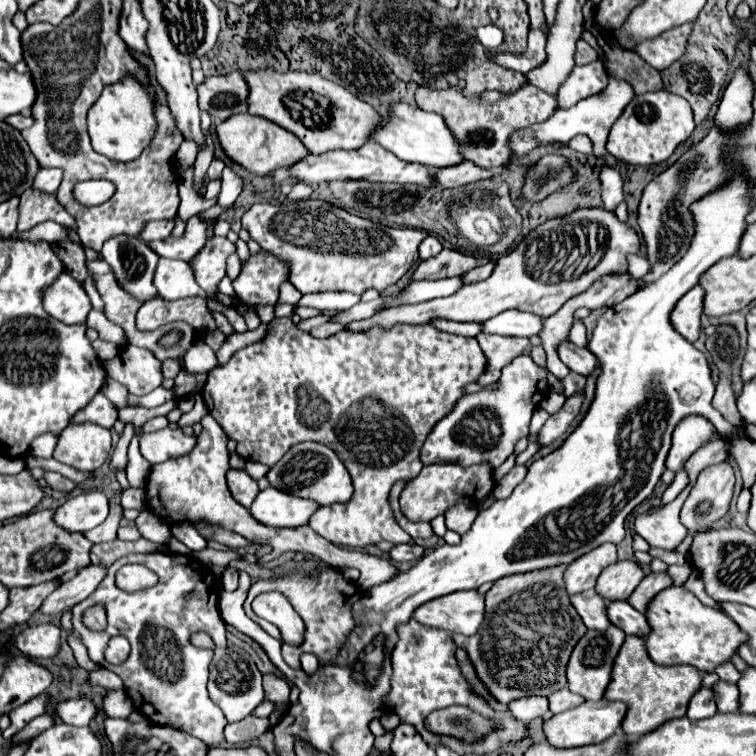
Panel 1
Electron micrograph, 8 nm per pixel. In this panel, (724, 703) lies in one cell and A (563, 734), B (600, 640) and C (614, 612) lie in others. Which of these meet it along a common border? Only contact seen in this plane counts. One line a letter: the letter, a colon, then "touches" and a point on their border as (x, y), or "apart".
A: apart
B: apart
C: apart

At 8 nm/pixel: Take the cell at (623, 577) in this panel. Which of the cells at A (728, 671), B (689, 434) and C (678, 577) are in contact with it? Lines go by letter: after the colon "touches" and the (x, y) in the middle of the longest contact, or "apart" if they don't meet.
A: apart
B: apart
C: apart

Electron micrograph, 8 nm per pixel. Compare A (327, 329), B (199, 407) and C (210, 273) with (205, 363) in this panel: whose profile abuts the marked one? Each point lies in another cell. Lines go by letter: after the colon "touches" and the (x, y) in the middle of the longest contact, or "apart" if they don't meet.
A: apart
B: apart
C: apart

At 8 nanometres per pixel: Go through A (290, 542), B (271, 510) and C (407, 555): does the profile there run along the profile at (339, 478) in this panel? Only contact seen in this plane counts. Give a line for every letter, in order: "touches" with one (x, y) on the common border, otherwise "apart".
A: apart
B: touches (294, 494)
C: apart

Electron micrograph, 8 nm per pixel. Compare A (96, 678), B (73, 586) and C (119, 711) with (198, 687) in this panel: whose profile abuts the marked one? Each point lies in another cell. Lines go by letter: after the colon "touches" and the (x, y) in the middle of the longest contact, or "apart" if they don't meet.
A: touches (114, 673)
B: touches (91, 593)
C: touches (129, 698)

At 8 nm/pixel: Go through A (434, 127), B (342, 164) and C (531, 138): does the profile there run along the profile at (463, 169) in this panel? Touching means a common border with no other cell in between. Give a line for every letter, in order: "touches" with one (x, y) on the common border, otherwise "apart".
A: touches (445, 165)
B: touches (430, 175)
C: apart

